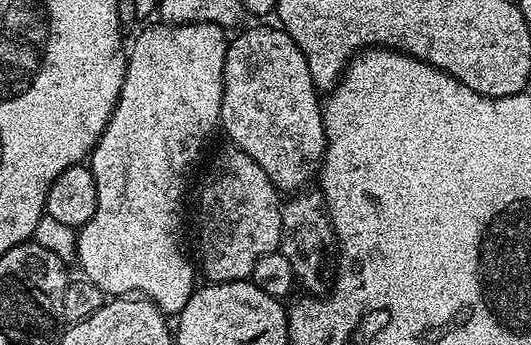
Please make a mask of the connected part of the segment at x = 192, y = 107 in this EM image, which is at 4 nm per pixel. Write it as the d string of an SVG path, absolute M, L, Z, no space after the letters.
M157 22L154 28L145 28L137 37L133 40L133 49L130 50L129 56L125 60L125 77L123 78L123 86L121 87L121 93L117 99L117 105L115 110L111 114L111 118L107 122L107 126L103 130L101 137L97 139L97 145L91 153L91 167L93 169L93 177L95 178L95 190L97 191L97 205L95 206L95 214L91 214L91 222L87 222L78 231L77 234L77 258L76 263L81 264L84 279L95 282L95 286L99 286L99 290L103 290L110 297L113 298L125 298L130 294L136 294L138 297L146 300L153 301L162 312L166 314L180 314L183 310L183 306L187 306L187 302L193 297L195 291L195 283L193 284L193 268L195 272L195 264L189 261L189 256L185 253L185 244L181 241L181 231L185 228L185 191L189 188L189 175L193 172L193 163L201 156L201 151L205 148L205 139L213 132L213 127L218 127L221 118L221 99L223 98L223 70L225 69L225 55L229 49L229 40L227 39L226 29L220 28L217 24L166 24L164 22Z

